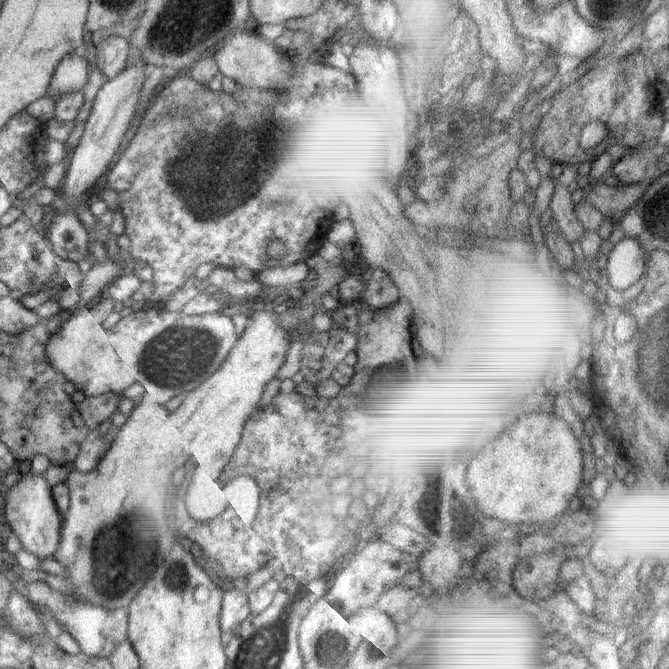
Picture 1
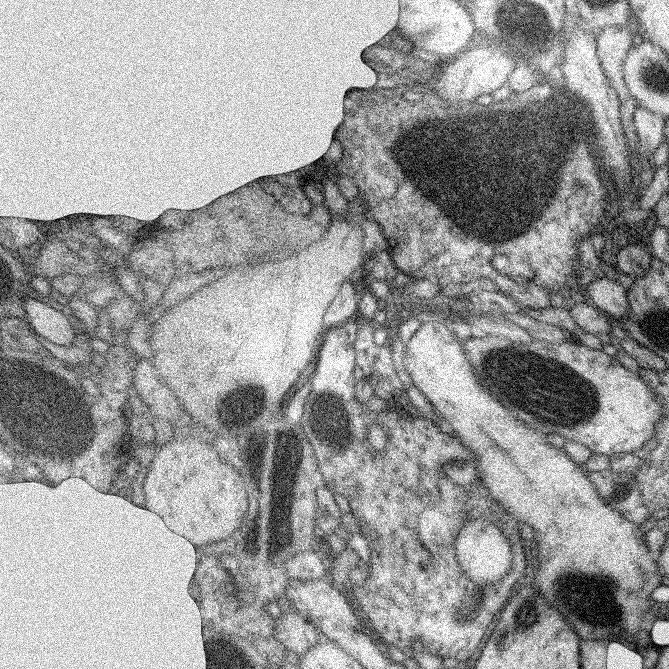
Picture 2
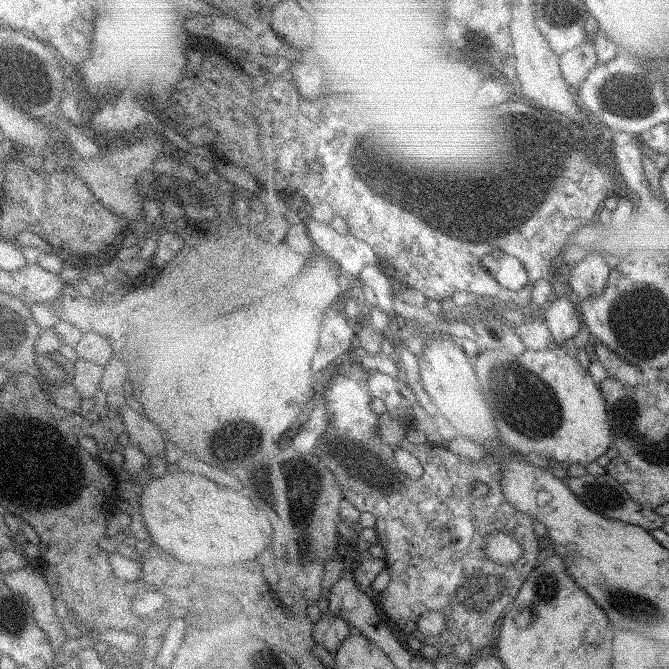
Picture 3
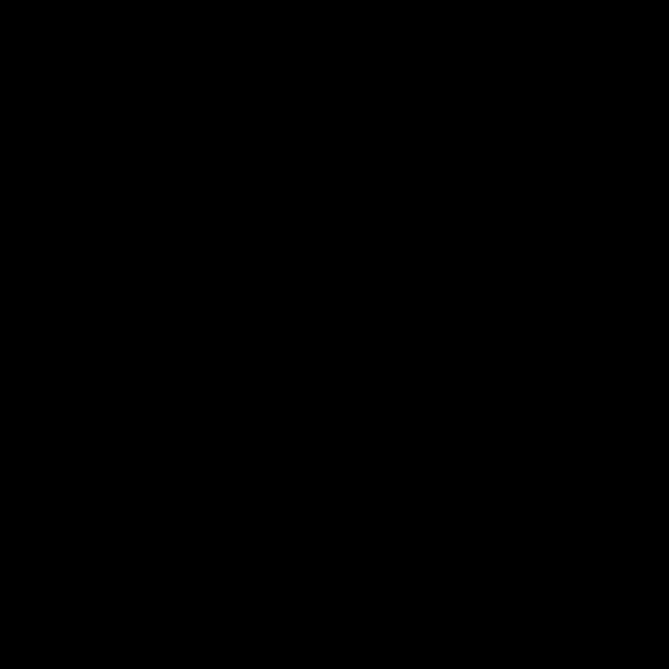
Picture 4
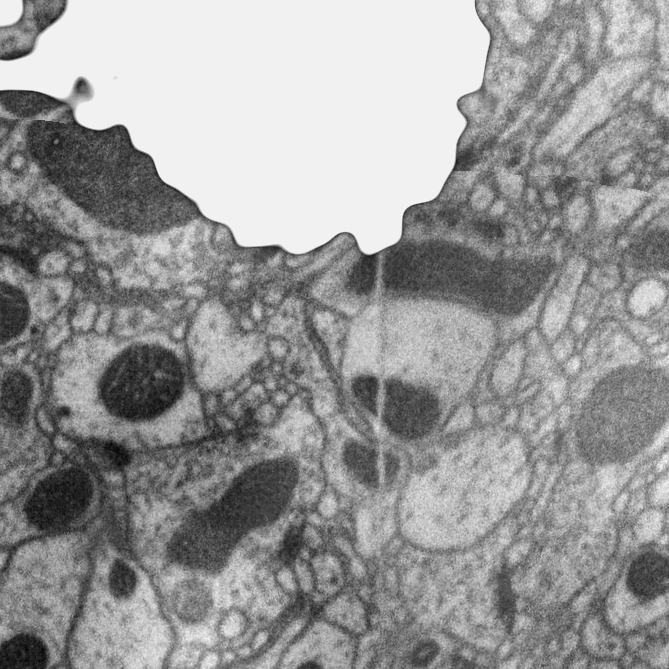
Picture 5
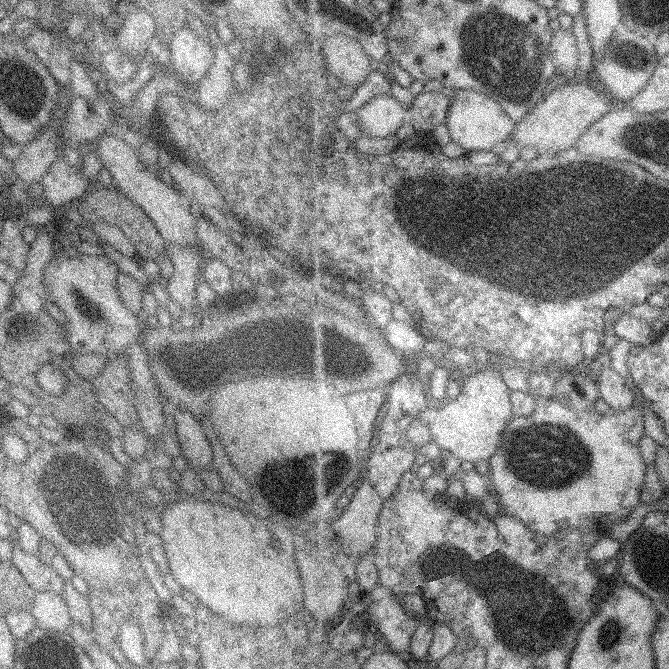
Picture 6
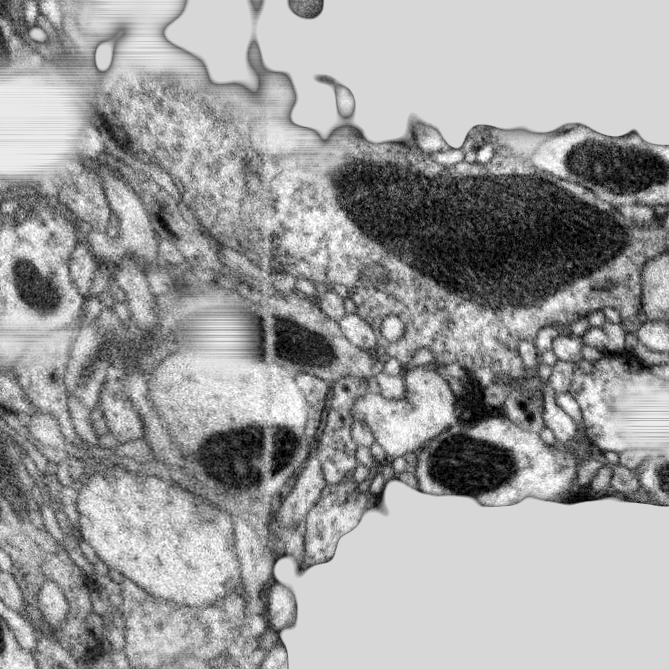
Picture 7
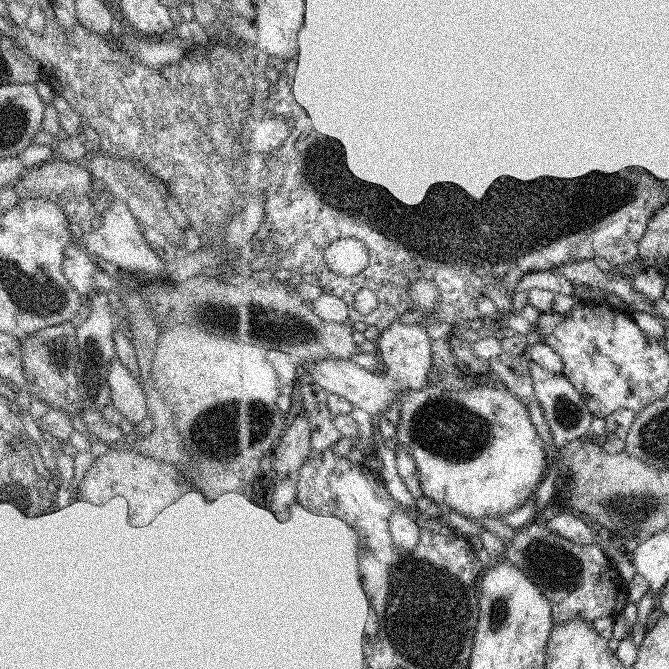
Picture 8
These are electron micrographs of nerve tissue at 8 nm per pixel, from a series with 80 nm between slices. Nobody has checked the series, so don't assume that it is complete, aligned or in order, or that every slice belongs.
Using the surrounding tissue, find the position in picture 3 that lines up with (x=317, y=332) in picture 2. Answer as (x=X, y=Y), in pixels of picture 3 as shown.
(x=305, y=372)

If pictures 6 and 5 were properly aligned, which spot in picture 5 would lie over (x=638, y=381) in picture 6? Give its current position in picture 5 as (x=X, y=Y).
(x=60, y=308)

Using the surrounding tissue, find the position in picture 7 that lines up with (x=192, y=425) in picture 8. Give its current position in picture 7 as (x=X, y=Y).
(x=208, y=443)

